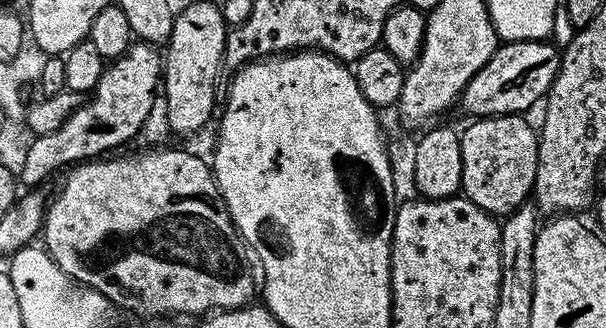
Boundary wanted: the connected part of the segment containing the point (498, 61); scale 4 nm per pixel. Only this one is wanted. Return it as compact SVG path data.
M510 40L501 43L496 49L486 66L466 82L462 93L462 103L469 112L469 117L483 118L486 116L514 116L527 113L527 108L532 108L541 103L547 97L548 91L552 88L554 78L560 69L561 53L557 46L548 40Z

